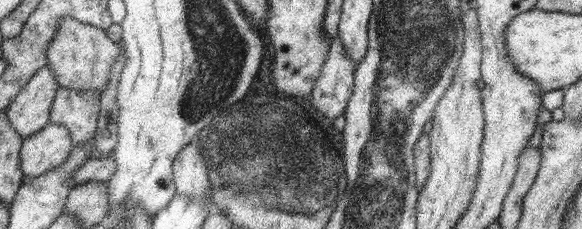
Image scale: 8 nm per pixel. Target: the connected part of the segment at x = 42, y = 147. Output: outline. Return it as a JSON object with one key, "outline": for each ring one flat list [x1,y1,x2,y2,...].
{"outline":[[48,122,39,132,23,138,19,166,24,176,39,176,57,168,71,152,71,136,65,126]]}

